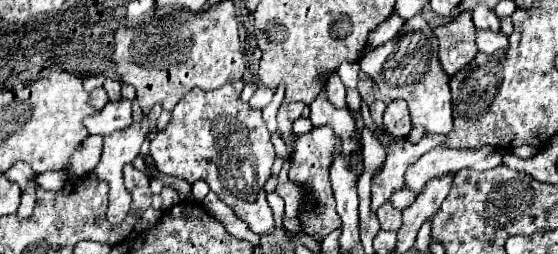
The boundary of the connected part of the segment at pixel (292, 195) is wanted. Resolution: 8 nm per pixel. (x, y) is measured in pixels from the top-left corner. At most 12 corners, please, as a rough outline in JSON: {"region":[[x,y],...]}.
{"region":[[286,160],[276,192],[284,200],[284,212],[296,220],[300,210],[300,188],[288,180],[290,162]]}

